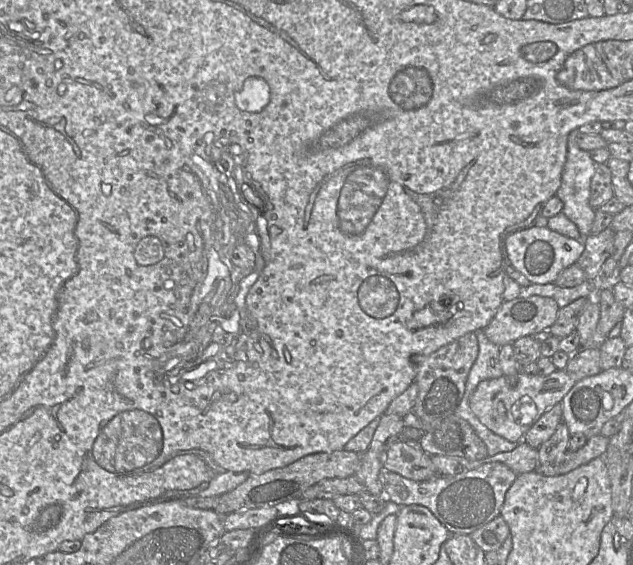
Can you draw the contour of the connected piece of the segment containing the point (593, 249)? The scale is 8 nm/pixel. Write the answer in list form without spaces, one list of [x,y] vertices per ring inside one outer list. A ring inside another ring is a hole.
[[[611,227],[582,238],[584,251],[576,262],[587,280],[595,280],[604,262],[613,254],[615,232]]]

